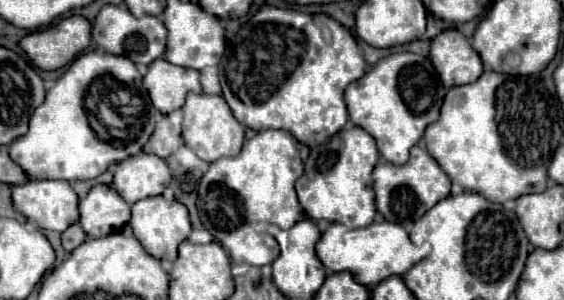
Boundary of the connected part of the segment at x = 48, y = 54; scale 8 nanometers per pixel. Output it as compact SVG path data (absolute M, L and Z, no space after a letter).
M69 16L69 18L63 18L57 24L45 28L45 30L27 34L19 44L37 68L57 70L57 68L63 68L63 66L71 64L91 44L91 22L83 16Z

